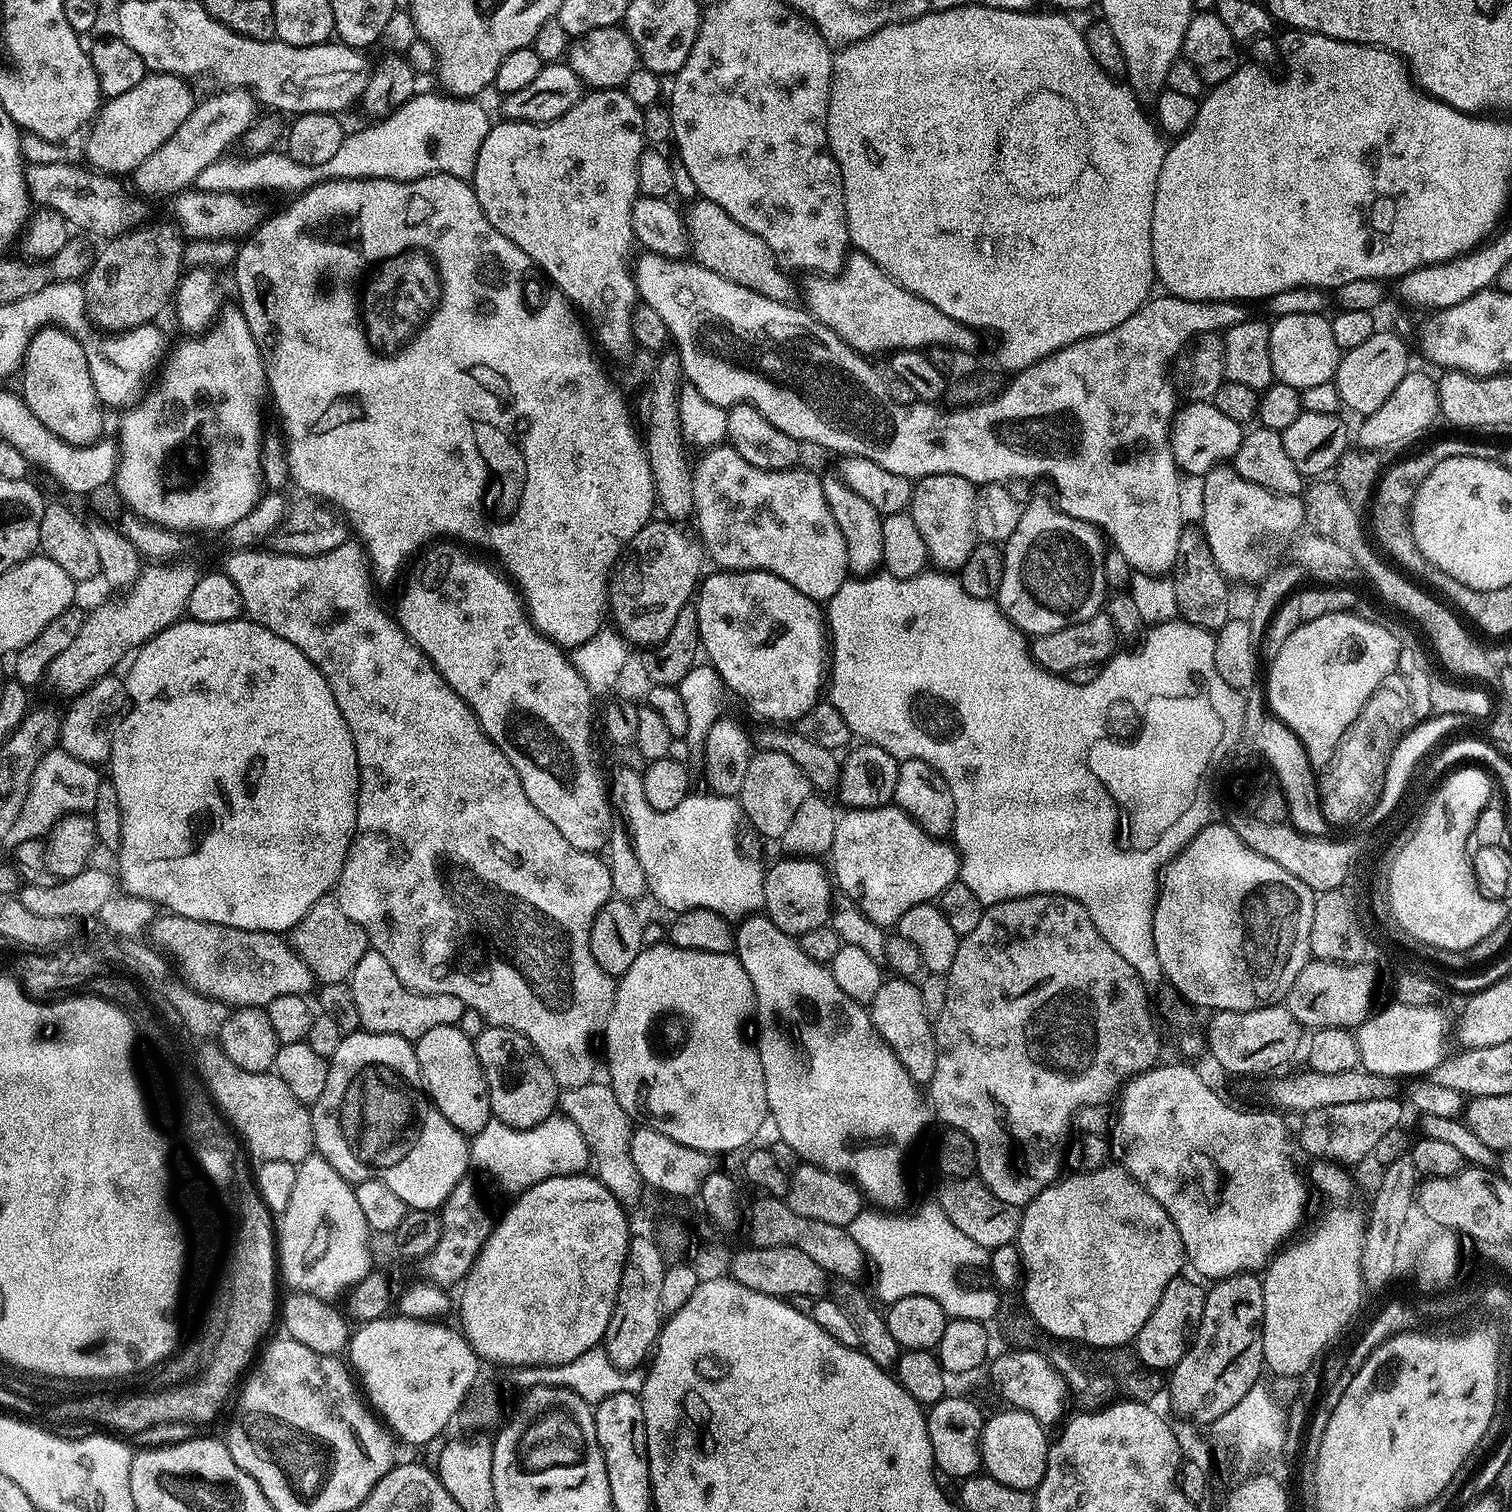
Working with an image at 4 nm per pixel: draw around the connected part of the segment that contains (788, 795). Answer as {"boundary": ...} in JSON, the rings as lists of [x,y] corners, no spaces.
{"boundary":[[[760,750],[751,757],[738,795],[740,811],[743,819],[752,823],[754,831],[761,832],[766,839],[776,842],[786,834],[798,806],[802,806],[802,802],[806,802],[806,798],[813,795],[813,792],[806,774],[793,759],[781,752]]]}

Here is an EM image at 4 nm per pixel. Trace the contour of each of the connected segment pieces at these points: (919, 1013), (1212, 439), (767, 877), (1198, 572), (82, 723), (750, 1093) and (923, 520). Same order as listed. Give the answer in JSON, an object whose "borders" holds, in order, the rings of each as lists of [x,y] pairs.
{"borders":[[[[888,978],[874,994],[870,1005],[872,1024],[878,1034],[894,1050],[898,1062],[908,1071],[912,1081],[924,1086],[929,1083],[936,1069],[936,1033],[933,1021],[922,1006],[922,994],[919,983],[908,978]]],[[[1188,402],[1177,411],[1172,420],[1172,453],[1181,473],[1196,478],[1231,461],[1244,441],[1245,429],[1234,418],[1226,418],[1211,402]]],[[[792,854],[788,860],[780,860],[773,868],[769,867],[764,874],[764,906],[763,911],[772,919],[774,926],[788,936],[800,937],[806,930],[818,930],[818,926],[829,923],[834,911],[834,880],[829,869],[820,865],[821,861],[801,854]]],[[[1185,527],[1184,533],[1178,538],[1178,554],[1170,569],[1170,579],[1174,588],[1174,598],[1177,599],[1179,619],[1209,630],[1218,630],[1226,626],[1230,619],[1228,612],[1230,584],[1218,570],[1214,554],[1210,554],[1210,546],[1199,527]]],[[[116,674],[98,678],[87,690],[71,697],[68,709],[63,709],[60,721],[59,747],[74,758],[93,766],[107,765],[112,758],[112,733],[118,717],[126,708],[126,684]]],[[[670,942],[664,944],[649,943],[634,958],[630,970],[619,977],[616,986],[616,997],[612,1009],[602,1029],[604,1048],[608,1051],[610,1062],[610,1085],[621,1103],[622,1110],[633,1121],[666,1134],[666,1138],[674,1138],[674,1142],[682,1142],[682,1146],[690,1146],[694,1150],[702,1150],[709,1154],[716,1152],[736,1152],[747,1149],[753,1143],[758,1126],[769,1116],[768,1099],[766,1098],[766,1078],[762,1070],[760,1053],[755,1043],[744,1037],[744,1023],[753,1019],[756,1011],[756,995],[754,982],[750,982],[750,974],[742,966],[742,962],[732,952],[726,954],[706,954],[702,950],[682,950]]],[[[930,474],[915,481],[910,514],[918,534],[928,546],[931,563],[940,570],[959,570],[975,550],[976,488],[969,480],[954,474]]]]}

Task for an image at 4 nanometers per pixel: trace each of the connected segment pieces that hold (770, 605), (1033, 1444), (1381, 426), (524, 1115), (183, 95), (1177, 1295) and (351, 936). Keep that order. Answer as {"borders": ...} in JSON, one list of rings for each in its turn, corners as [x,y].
{"borders":[[[[709,571],[701,579],[694,596],[700,646],[707,663],[715,668],[725,689],[741,696],[762,719],[794,722],[802,718],[821,699],[820,683],[826,680],[826,616],[821,605],[769,572],[712,571],[716,572]]],[[[1005,1407],[1004,1412],[989,1415],[980,1432],[980,1462],[983,1471],[994,1477],[1002,1486],[1014,1486],[1014,1490],[1032,1492],[1046,1474],[1048,1446],[1045,1425],[1030,1414],[1017,1408]]],[[[1410,370],[1402,382],[1398,382],[1394,394],[1374,410],[1374,414],[1363,417],[1359,421],[1360,429],[1355,429],[1354,440],[1364,450],[1385,450],[1384,448],[1400,448],[1411,440],[1416,440],[1440,416],[1440,395],[1436,389],[1437,381],[1431,380],[1424,372]]],[[[486,1026],[482,1030],[482,1034],[478,1034],[474,1043],[478,1062],[482,1066],[490,1090],[490,1106],[495,1119],[501,1120],[503,1124],[511,1128],[533,1128],[542,1122],[546,1122],[554,1115],[558,1108],[556,1079],[554,1074],[550,1074],[544,1059],[536,1053],[536,1047],[527,1038],[509,1028]]],[[[148,72],[142,82],[138,82],[138,86],[130,86],[126,94],[111,97],[87,129],[88,141],[84,144],[84,156],[89,164],[87,167],[113,178],[124,178],[135,172],[138,166],[142,166],[142,162],[146,162],[146,158],[150,158],[150,154],[154,154],[154,150],[158,150],[158,146],[162,146],[162,142],[166,142],[166,138],[170,138],[170,134],[174,134],[174,130],[178,130],[178,126],[182,126],[182,122],[186,122],[194,107],[192,92],[188,88],[191,88],[189,83],[180,76]]],[[[1177,1278],[1162,1290],[1162,1299],[1158,1306],[1154,1306],[1154,1314],[1146,1318],[1146,1326],[1138,1330],[1134,1341],[1136,1356],[1153,1370],[1171,1370],[1176,1367],[1179,1360],[1184,1357],[1189,1344],[1192,1342],[1196,1328],[1202,1318],[1204,1298],[1206,1295],[1205,1285],[1195,1284],[1192,1280]]],[[[332,894],[318,898],[318,902],[310,906],[308,913],[291,929],[290,943],[321,985],[345,983],[354,966],[358,966],[362,954],[370,951],[366,930],[342,911],[342,906]]]]}

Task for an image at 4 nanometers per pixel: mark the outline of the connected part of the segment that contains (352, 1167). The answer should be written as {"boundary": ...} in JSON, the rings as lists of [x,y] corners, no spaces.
{"boundary":[[[363,1030],[347,1033],[342,1038],[338,1050],[334,1050],[334,1054],[329,1059],[326,1086],[322,1090],[322,1098],[318,1098],[315,1104],[311,1105],[310,1111],[312,1114],[312,1138],[315,1151],[319,1155],[324,1156],[326,1162],[330,1162],[330,1166],[334,1166],[334,1170],[338,1170],[338,1174],[342,1174],[344,1180],[351,1182],[353,1185],[361,1184],[367,1180],[386,1182],[386,1186],[390,1186],[390,1190],[394,1190],[394,1194],[398,1194],[398,1198],[402,1198],[402,1202],[406,1202],[409,1209],[443,1209],[444,1203],[448,1201],[454,1188],[460,1184],[461,1180],[469,1175],[469,1137],[455,1128],[436,1109],[436,1105],[433,1104],[428,1093],[424,1091],[424,1080],[420,1076],[420,1067],[418,1066],[418,1058],[416,1057],[416,1049],[413,1041],[402,1038],[398,1034],[378,1034],[377,1032],[365,1032]]]}

